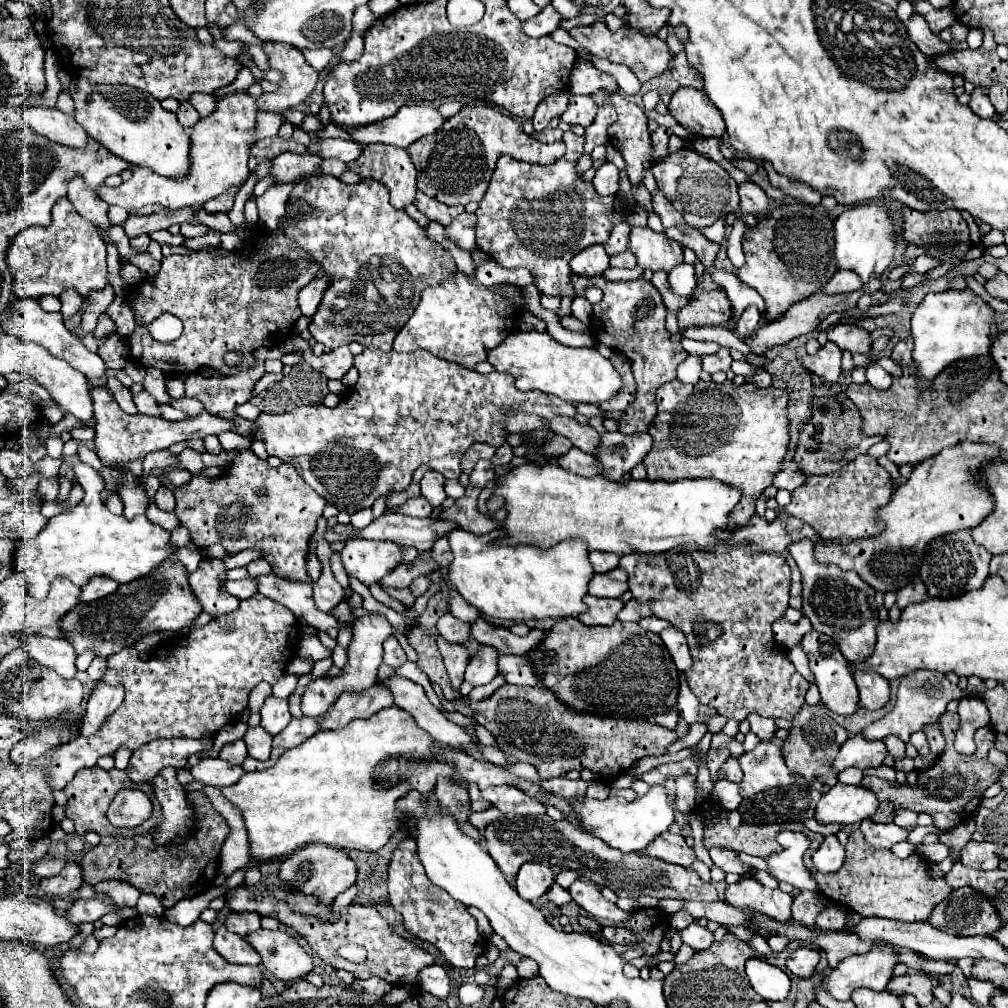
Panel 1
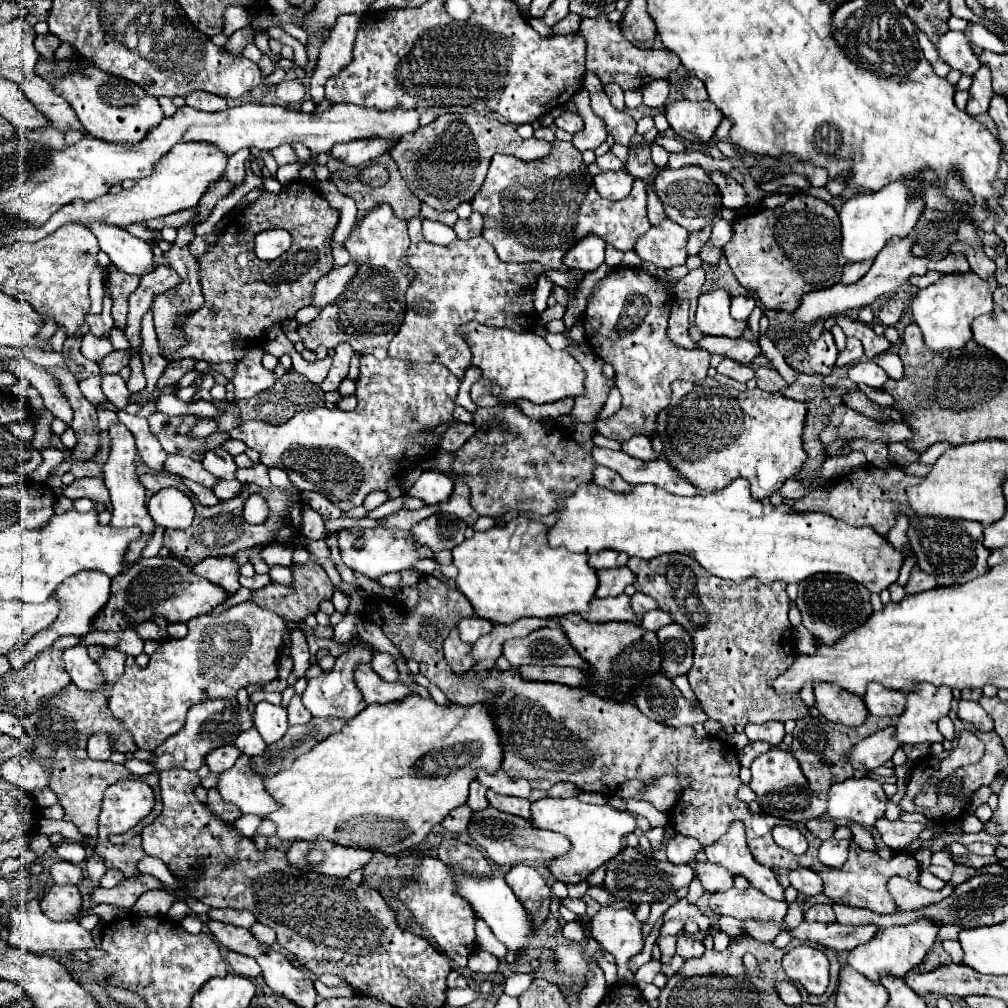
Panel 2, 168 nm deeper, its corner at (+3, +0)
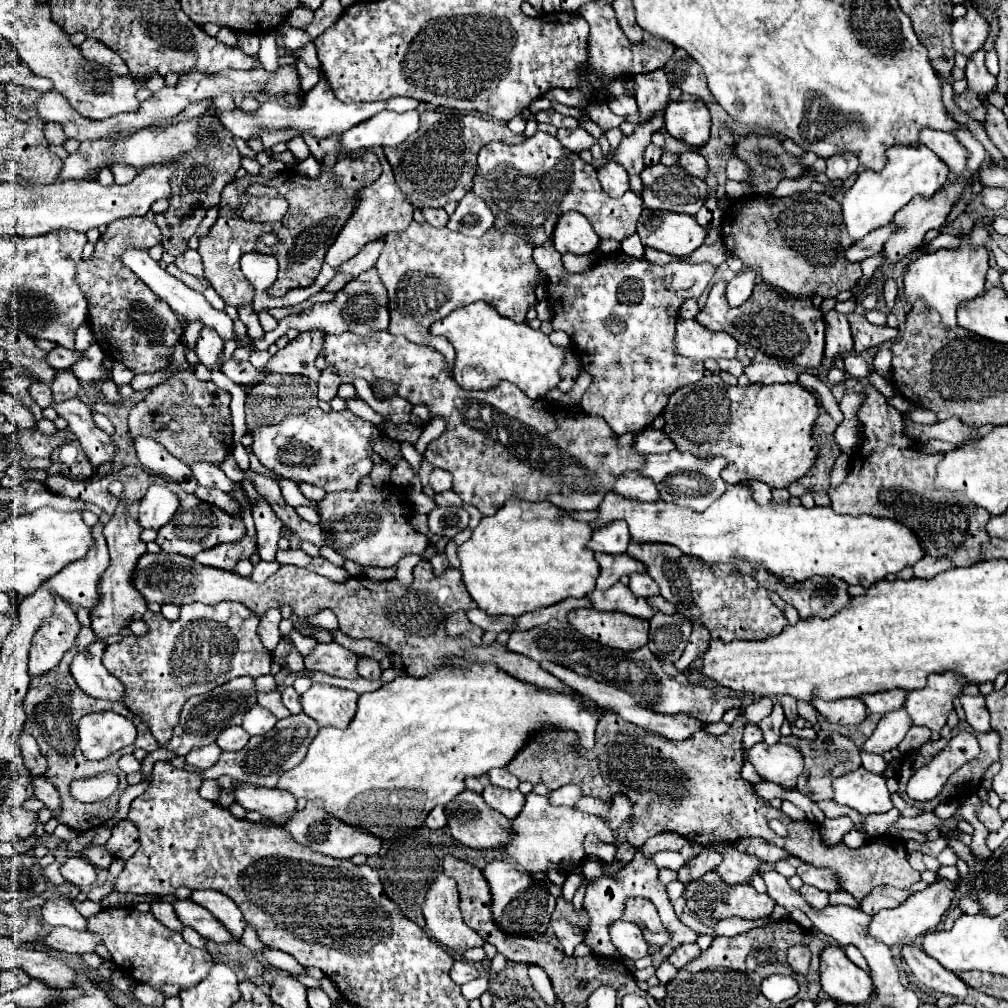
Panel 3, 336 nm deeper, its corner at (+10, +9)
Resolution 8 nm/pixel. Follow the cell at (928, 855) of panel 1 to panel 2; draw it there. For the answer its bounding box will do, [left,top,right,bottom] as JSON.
[931,850,954,871]

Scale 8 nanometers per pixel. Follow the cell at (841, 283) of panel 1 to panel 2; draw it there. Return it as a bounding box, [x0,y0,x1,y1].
[843,261,873,283]

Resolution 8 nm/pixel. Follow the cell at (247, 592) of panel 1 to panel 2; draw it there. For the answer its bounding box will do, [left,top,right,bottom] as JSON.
[239,575,271,589]

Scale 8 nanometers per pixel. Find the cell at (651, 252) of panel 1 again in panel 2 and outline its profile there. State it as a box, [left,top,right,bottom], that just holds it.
[635,219,689,269]

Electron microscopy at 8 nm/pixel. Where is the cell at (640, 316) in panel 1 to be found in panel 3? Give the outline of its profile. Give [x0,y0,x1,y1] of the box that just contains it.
[533,242,714,436]

